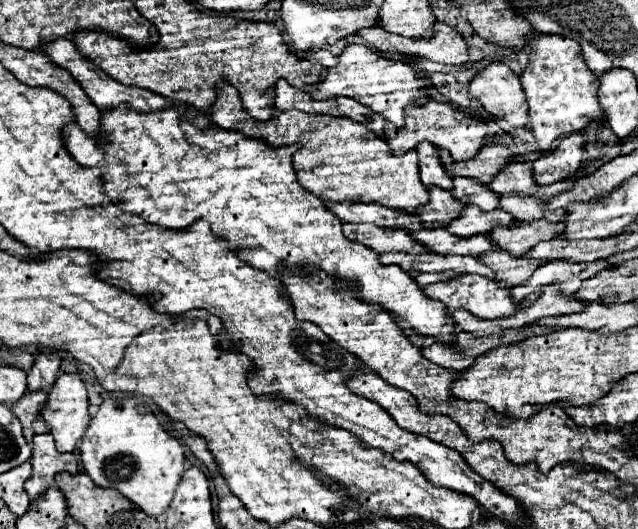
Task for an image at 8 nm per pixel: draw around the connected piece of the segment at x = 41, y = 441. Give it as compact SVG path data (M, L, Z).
M50 433L34 435L32 441L32 477L24 485L30 499L38 499L46 487L54 485L54 475L68 471L78 473L78 463L74 453L58 453L54 447L54 439Z

